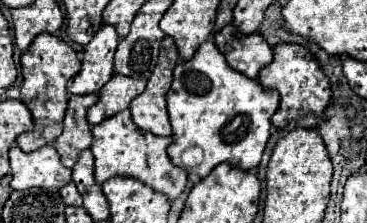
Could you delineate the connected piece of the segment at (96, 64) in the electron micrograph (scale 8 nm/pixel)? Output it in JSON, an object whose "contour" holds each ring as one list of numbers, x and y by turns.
{"contour":[[103,25,91,43,85,45,81,73,67,83,67,91,73,95,99,93,101,87,113,77,113,53,117,43,117,31,111,25]]}

